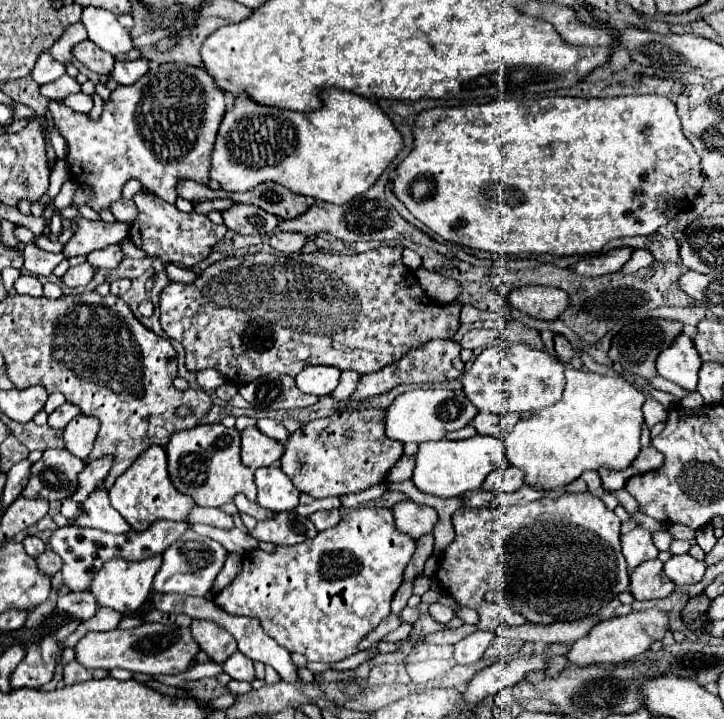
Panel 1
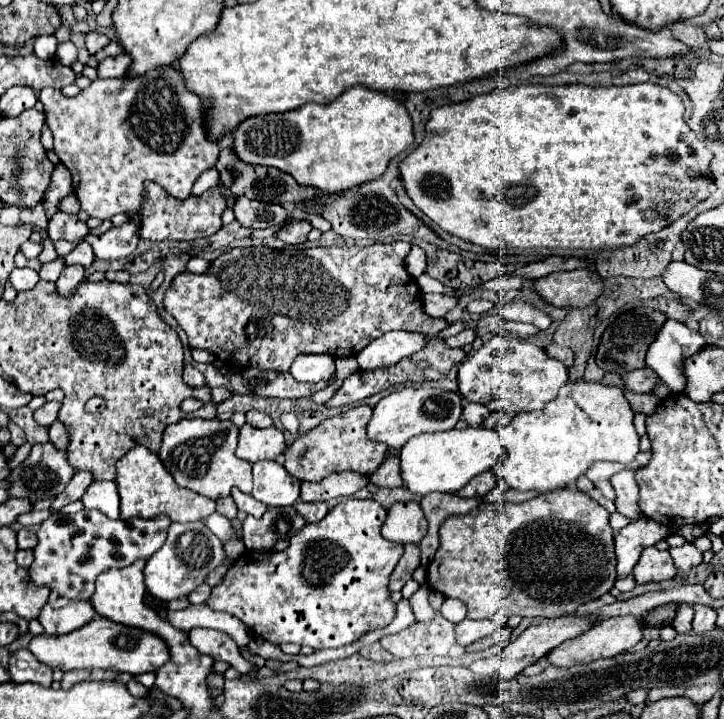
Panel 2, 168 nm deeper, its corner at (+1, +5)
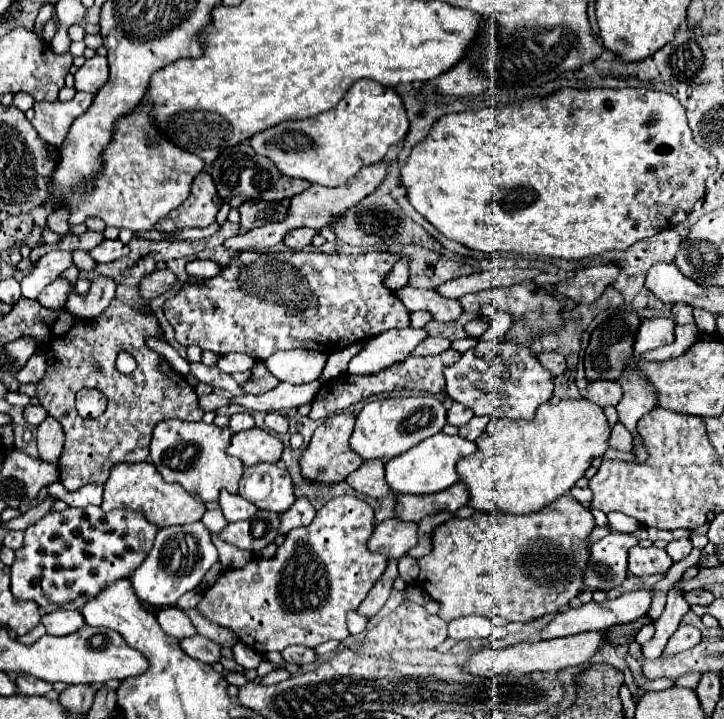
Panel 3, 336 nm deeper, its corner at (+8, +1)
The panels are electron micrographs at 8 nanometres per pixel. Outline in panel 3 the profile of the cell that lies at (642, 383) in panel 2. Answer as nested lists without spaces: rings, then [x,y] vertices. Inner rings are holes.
[[[594,381],[586,389],[586,397],[600,407],[616,405],[622,399],[622,387],[618,381]]]

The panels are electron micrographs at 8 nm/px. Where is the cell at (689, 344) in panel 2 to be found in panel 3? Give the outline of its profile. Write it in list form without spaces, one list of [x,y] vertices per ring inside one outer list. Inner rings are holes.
[[[644,319],[634,343],[634,355],[670,345],[674,341],[674,321],[672,319]]]

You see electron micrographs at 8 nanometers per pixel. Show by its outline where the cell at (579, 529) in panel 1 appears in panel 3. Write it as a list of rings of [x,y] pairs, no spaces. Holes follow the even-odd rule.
[[[564,495],[560,499],[556,499],[556,503],[550,503],[548,507],[544,507],[544,511],[536,511],[536,515],[504,515],[498,511],[476,511],[472,517],[468,519],[460,519],[460,517],[452,517],[450,521],[442,523],[440,527],[436,527],[434,535],[432,535],[432,551],[418,559],[420,565],[420,577],[418,577],[418,585],[434,599],[440,603],[440,611],[438,615],[444,621],[452,621],[458,617],[466,617],[466,615],[482,615],[482,617],[502,617],[506,621],[532,621],[538,619],[542,615],[548,613],[558,613],[562,607],[566,607],[574,597],[578,597],[586,587],[584,587],[584,565],[588,563],[588,555],[590,555],[590,543],[588,537],[592,533],[592,529],[596,527],[596,521],[590,513],[590,509],[586,509],[584,505],[580,505],[572,495]]]

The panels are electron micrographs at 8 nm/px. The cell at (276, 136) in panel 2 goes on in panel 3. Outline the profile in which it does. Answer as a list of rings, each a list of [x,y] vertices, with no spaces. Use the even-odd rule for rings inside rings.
[[[360,79],[346,91],[336,107],[308,119],[278,123],[276,127],[252,135],[248,143],[258,155],[272,159],[286,177],[338,187],[362,167],[368,167],[368,163],[380,163],[388,149],[402,141],[406,133],[408,117],[398,93],[372,79]]]

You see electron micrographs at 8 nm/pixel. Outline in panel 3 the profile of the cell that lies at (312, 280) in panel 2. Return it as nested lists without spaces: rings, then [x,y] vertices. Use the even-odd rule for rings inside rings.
[[[240,251],[220,275],[208,281],[186,281],[182,289],[164,303],[164,315],[176,331],[180,345],[198,345],[216,355],[244,353],[256,361],[264,361],[274,351],[310,349],[334,353],[342,347],[366,341],[394,327],[410,327],[410,311],[384,285],[384,277],[392,271],[400,253],[364,253],[364,255],[326,255],[326,253],[258,253]]]

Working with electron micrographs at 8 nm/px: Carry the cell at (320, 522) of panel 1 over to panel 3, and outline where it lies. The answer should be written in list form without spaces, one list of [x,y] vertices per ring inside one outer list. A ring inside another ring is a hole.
[[[300,497],[294,501],[294,505],[280,515],[280,533],[286,535],[290,529],[294,527],[304,527],[304,525],[310,525],[312,519],[316,515],[316,509],[310,505],[310,501],[306,497]]]

